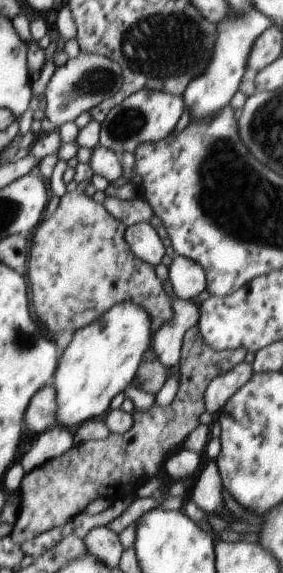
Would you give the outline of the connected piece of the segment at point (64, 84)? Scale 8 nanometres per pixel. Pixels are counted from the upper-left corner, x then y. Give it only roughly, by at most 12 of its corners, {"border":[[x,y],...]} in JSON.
{"border":[[82,53],[56,67],[43,99],[56,127],[114,97],[113,59]]}

